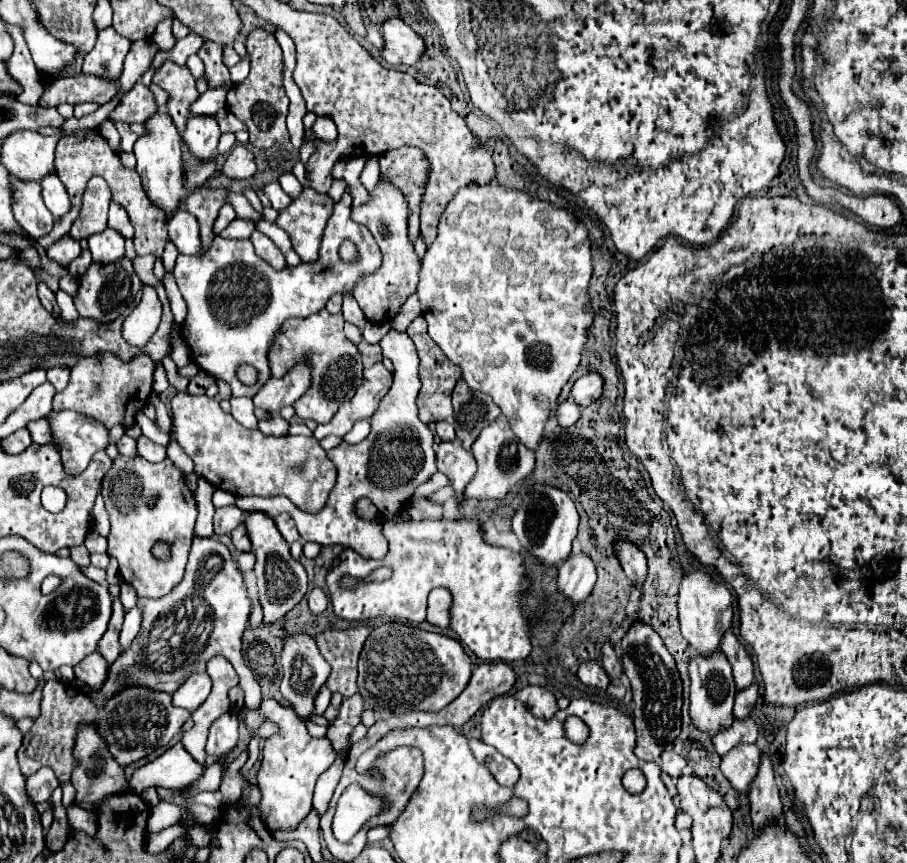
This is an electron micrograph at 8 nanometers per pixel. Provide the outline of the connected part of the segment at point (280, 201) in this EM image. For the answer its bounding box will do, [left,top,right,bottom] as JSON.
[264,182,292,212]

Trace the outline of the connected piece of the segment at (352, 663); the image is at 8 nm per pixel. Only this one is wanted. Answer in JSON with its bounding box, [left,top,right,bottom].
[316,626,370,696]

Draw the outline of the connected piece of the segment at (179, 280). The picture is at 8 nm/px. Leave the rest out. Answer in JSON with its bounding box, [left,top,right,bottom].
[174,190,382,398]

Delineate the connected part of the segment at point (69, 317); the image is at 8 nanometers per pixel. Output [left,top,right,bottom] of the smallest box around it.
[55,289,79,323]

